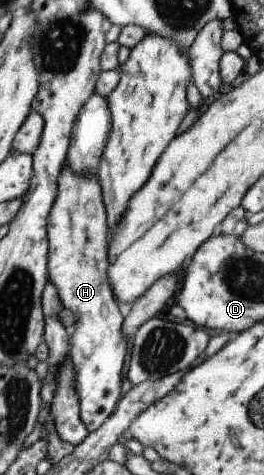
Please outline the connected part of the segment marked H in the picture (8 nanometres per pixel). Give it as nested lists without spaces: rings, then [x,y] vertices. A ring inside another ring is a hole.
[[[65,164],[58,179],[58,194],[48,220],[48,280],[55,286],[61,304],[77,318],[69,358],[74,371],[80,418],[91,433],[111,417],[120,402],[123,364],[127,353],[123,316],[107,284],[109,224],[102,189],[96,176],[72,174]]]

